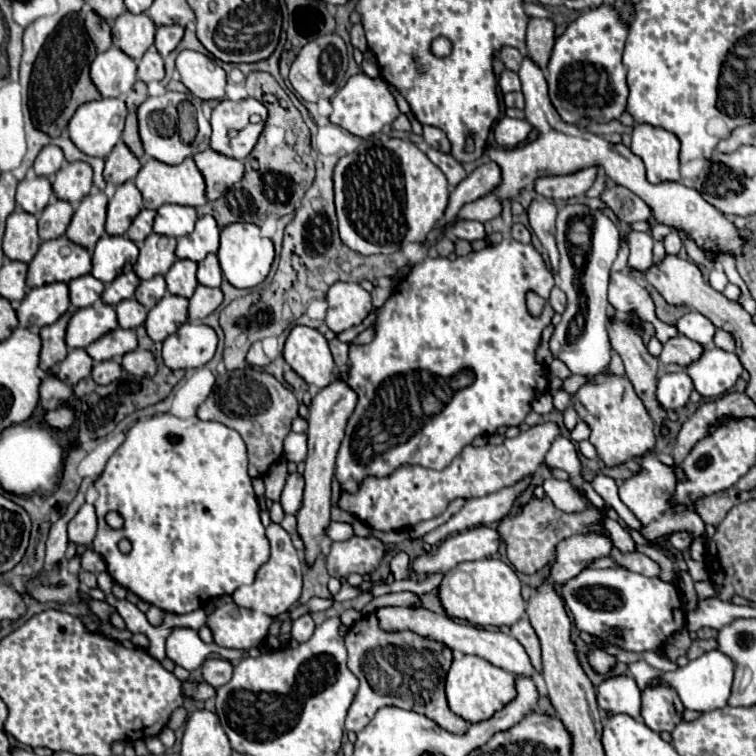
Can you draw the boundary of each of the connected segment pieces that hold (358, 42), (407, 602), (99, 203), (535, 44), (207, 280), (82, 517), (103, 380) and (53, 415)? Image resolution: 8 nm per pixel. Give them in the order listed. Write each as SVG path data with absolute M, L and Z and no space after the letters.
M355 24L355 26L351 28L351 44L353 44L357 50L361 50L361 52L367 50L367 40L365 40L363 26L361 26L361 24Z
M399 592L399 594L385 594L379 598L373 598L365 608L363 614L371 614L377 610L377 606L419 606L419 598L413 592Z
M93 190L87 194L79 208L73 214L73 220L67 228L67 238L81 244L89 252L95 248L97 240L105 234L105 212L107 212L107 196L103 190Z
M531 18L527 26L527 54L543 70L547 70L553 44L555 44L555 22L551 18Z
M209 254L209 258L205 258L203 262L199 262L197 280L203 286L221 286L223 270L221 270L221 264L219 264L217 254Z
M83 504L69 524L69 540L75 544L91 544L97 532L97 516L93 504Z
M119 360L95 362L93 372L91 372L91 378L93 378L97 384L109 384L109 382L115 382L115 380L121 376L121 372L123 372L123 368L121 368Z
M57 408L57 410L47 412L45 420L49 426L63 430L63 428L69 428L73 424L73 412L69 408Z

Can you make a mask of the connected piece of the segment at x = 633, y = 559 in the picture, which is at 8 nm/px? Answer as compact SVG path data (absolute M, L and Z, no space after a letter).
M613 548L611 558L613 558L619 566L629 568L629 570L639 572L639 574L645 574L645 576L659 576L659 574L661 574L661 566L659 566L657 562L653 562L649 556L639 554L639 552L621 554L617 548Z

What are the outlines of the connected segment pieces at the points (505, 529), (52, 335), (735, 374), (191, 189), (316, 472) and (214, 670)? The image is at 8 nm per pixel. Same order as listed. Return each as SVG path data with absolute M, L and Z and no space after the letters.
M533 498L521 514L517 516L505 516L499 524L499 534L503 536L505 544L507 544L507 556L509 562L515 566L515 570L525 572L525 574L533 574L539 568L547 566L553 562L555 558L555 546L563 540L569 538L573 534L579 532L589 532L589 530L601 530L601 526L597 526L597 522L603 518L603 512L599 508L589 508L581 514L567 514L561 512L553 506L553 502L549 498L545 500L537 500Z
M65 312L55 324L41 328L41 340L43 340L43 348L41 348L41 368L49 370L55 364L59 364L61 360L65 360L67 356L67 346L65 346L65 330L67 330L67 322L71 318L71 312Z
M721 348L705 350L701 360L687 368L687 374L695 384L695 390L703 398L717 398L729 392L735 386L741 372L743 366L737 354L725 352Z
M149 158L143 164L143 168L139 170L139 174L135 178L135 186L141 190L143 204L149 210L159 210L163 204L181 204L181 206L193 206L193 208L207 204L205 178L203 178L201 170L197 170L197 164L193 162L193 158L185 158L177 166L167 166L159 160Z
M333 380L327 388L323 388L317 396L313 396L309 406L309 456L305 460L305 494L303 508L297 514L297 530L305 542L305 560L311 564L321 554L321 544L325 540L325 526L329 524L329 508L331 508L331 482L335 472L335 456L339 444L343 440L345 424L353 414L357 402L357 394L341 380Z
M209 658L203 664L203 682L211 684L213 688L227 684L231 680L231 674L233 674L233 666L227 660Z

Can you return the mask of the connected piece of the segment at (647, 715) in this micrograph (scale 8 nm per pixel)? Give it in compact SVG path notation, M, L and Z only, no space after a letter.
M649 684L641 692L641 718L657 734L671 732L683 720L683 710L673 686Z

